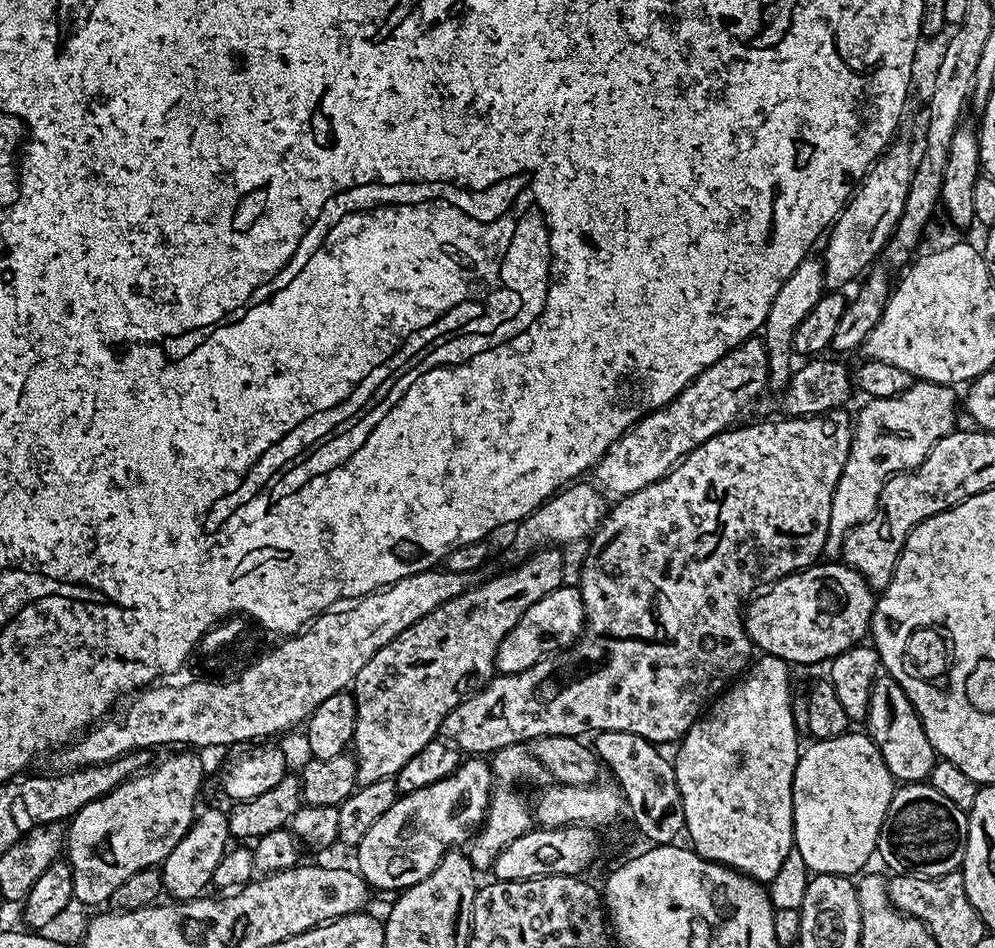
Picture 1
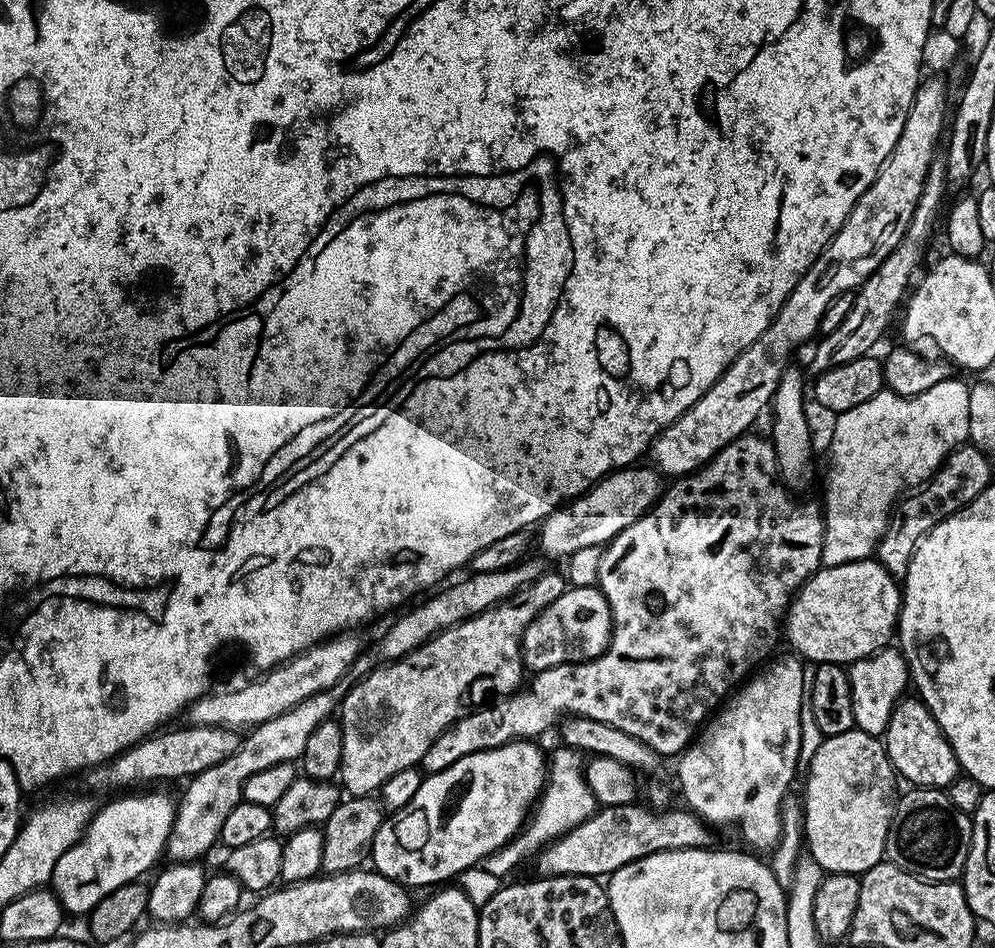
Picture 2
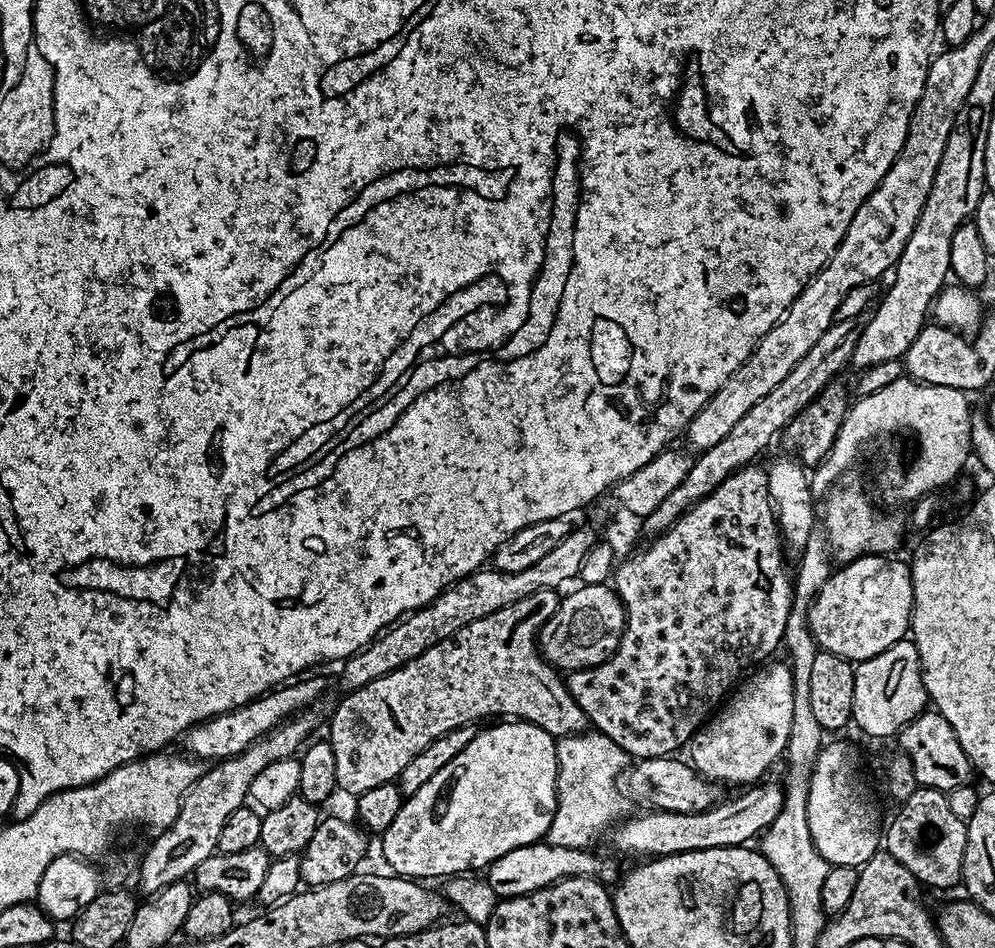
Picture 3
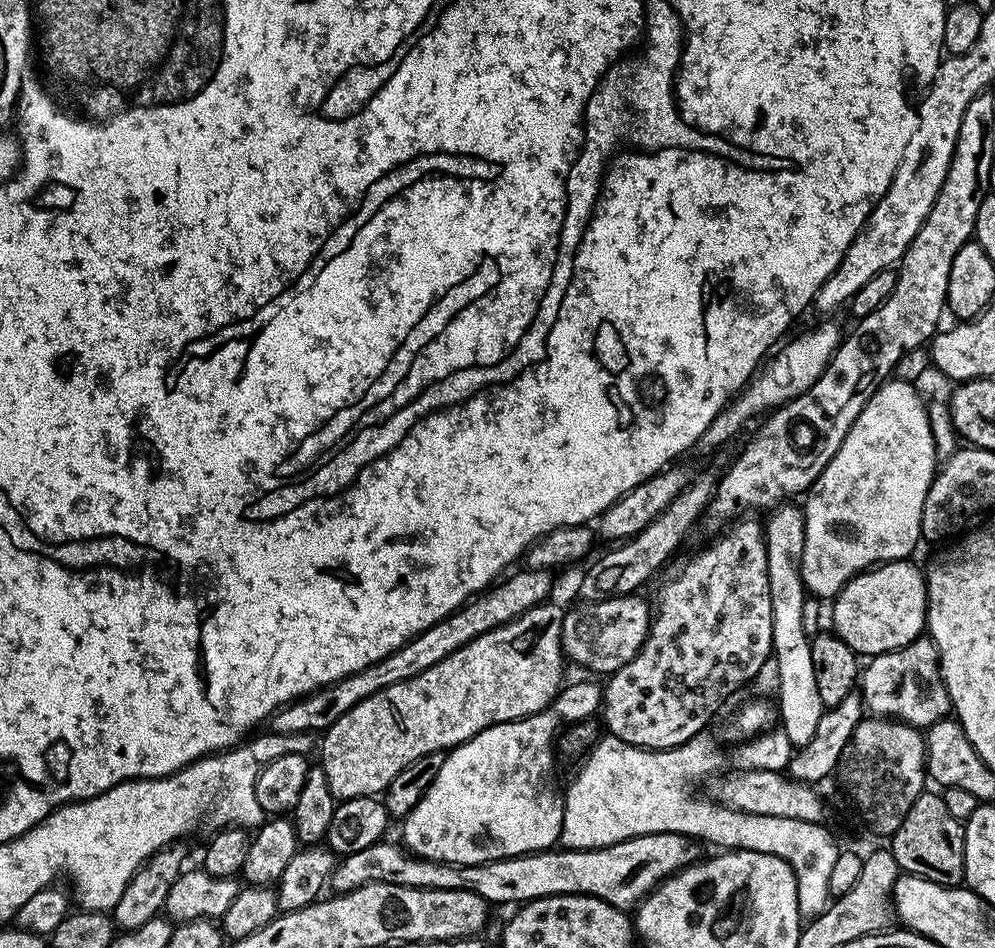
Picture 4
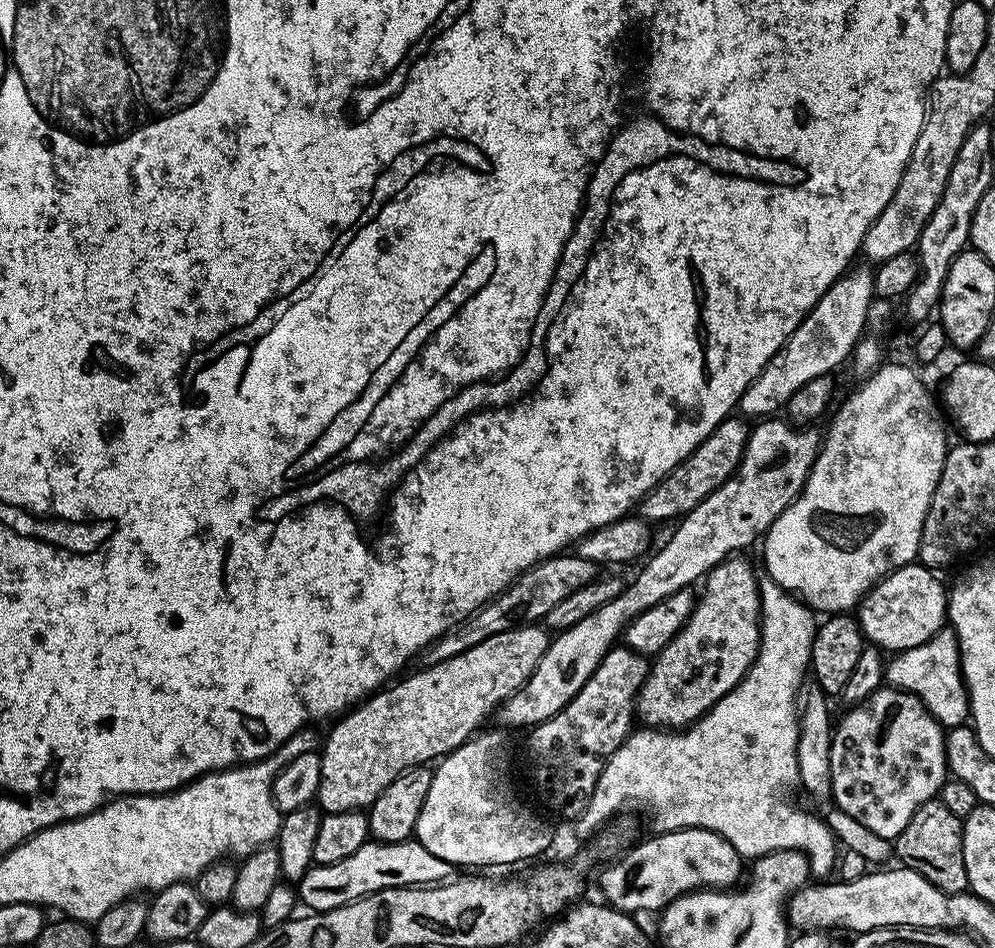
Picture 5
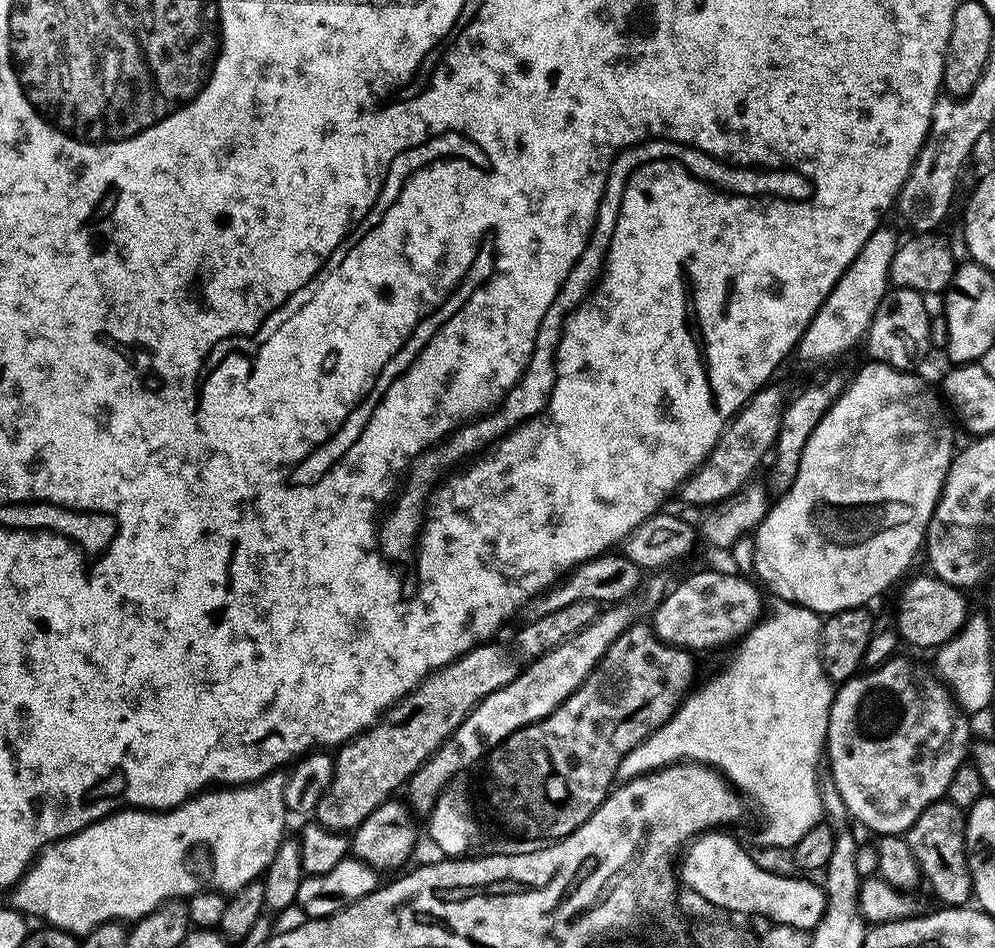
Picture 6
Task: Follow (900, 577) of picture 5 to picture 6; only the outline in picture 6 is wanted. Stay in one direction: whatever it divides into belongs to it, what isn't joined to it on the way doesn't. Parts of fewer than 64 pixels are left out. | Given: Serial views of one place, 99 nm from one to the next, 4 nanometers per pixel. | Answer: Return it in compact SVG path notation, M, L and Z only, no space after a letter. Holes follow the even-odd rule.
M931 574L912 580L904 588L900 601L896 604L896 621L894 627L899 639L916 648L935 650L946 643L970 615L968 604L964 601L965 593L961 589L937 580Z

